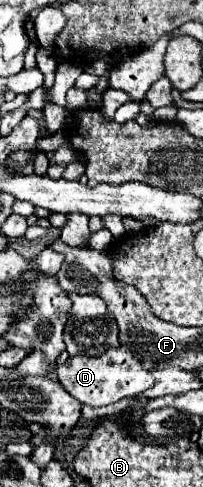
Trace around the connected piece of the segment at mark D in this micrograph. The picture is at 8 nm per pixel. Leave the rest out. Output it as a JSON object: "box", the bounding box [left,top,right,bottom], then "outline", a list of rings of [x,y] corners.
{"box":[57,345,153,407],"outline":[[[123,345],[119,349],[109,349],[101,357],[69,357],[67,363],[57,367],[57,379],[63,385],[63,389],[71,393],[77,401],[95,407],[105,407],[121,399],[141,395],[153,385],[151,373],[145,371],[133,357],[133,353]]]}

